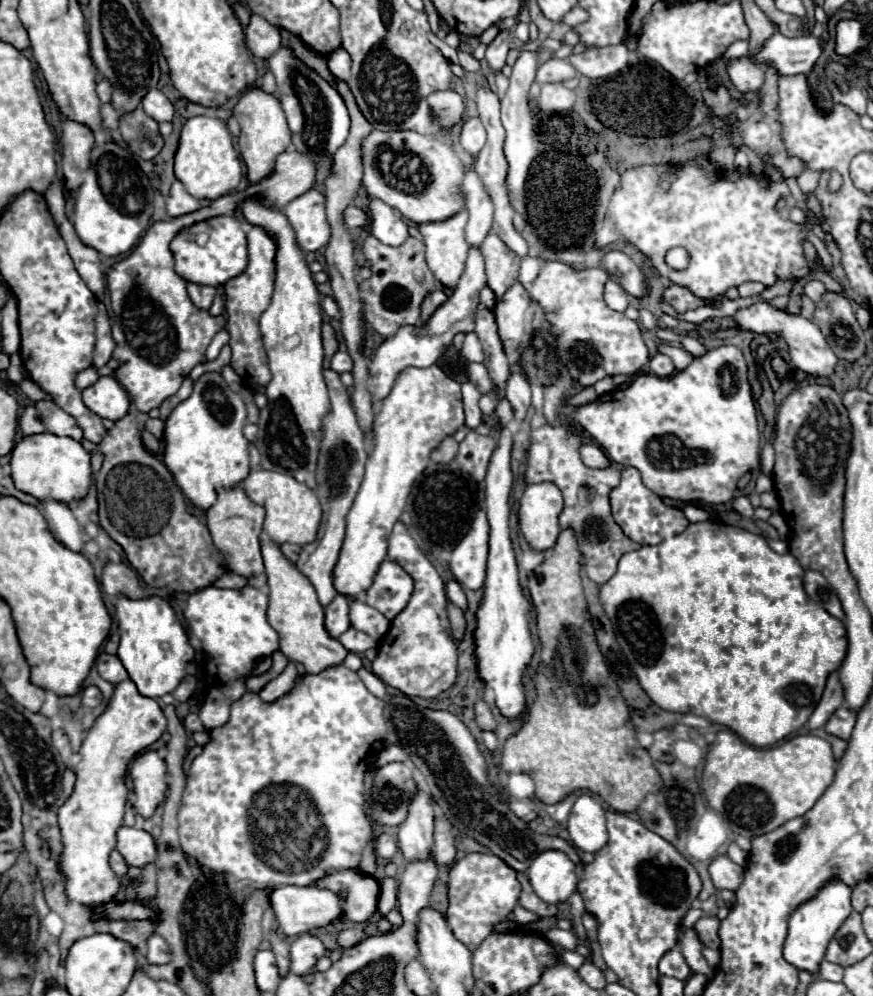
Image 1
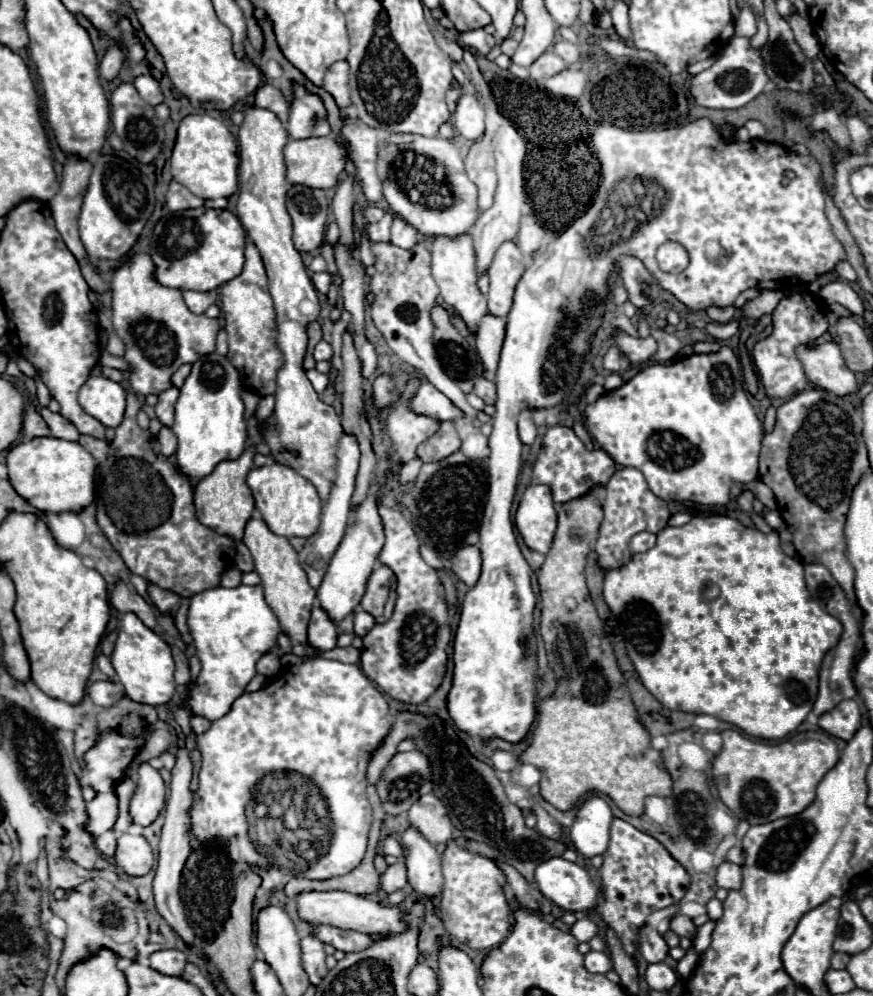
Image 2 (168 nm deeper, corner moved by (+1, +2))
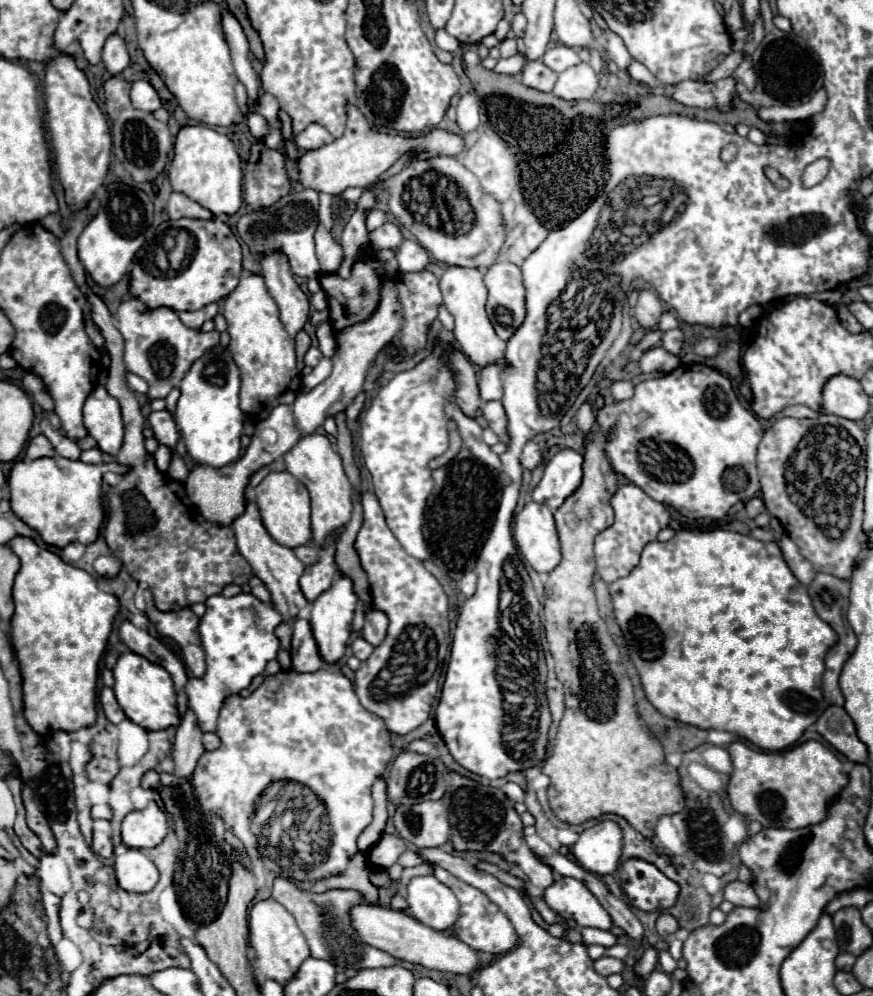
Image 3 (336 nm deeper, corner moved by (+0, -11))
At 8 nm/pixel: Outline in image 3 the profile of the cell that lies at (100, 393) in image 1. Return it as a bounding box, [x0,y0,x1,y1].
[83,387,123,457]

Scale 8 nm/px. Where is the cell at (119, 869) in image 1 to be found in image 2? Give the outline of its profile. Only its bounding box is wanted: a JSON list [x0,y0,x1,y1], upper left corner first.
[96,830,116,858]

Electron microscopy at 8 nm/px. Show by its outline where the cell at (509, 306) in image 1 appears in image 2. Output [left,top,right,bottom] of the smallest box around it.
[476,314,506,380]

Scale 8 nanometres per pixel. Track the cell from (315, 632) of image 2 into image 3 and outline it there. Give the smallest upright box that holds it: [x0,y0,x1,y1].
[291,619,323,673]

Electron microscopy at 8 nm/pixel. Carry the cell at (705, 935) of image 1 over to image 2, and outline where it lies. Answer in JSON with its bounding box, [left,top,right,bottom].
[670,916,696,938]

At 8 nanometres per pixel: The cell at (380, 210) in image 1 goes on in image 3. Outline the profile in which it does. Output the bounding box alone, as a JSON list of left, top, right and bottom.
[397,241,429,273]

